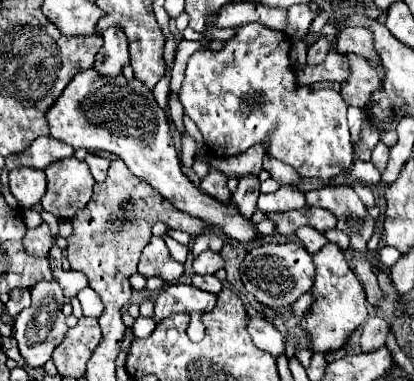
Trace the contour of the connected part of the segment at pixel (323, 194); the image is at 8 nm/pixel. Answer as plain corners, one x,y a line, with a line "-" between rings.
331,184
306,192
308,206
330,210
337,218
337,228
346,232
354,250
364,252
374,266
382,272
378,254
368,250
368,240
374,234
374,218
366,212
366,206
348,184

